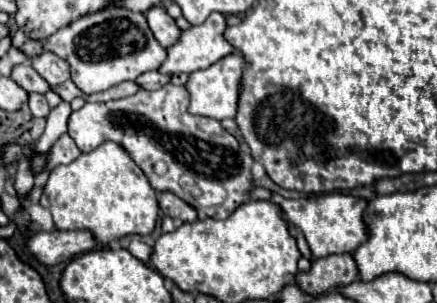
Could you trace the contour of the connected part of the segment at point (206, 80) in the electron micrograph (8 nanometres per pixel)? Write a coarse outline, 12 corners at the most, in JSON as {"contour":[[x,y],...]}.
{"contour":[[232,53],[186,83],[188,111],[234,117],[248,61]]}

